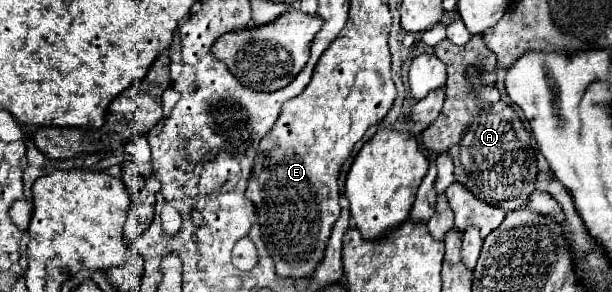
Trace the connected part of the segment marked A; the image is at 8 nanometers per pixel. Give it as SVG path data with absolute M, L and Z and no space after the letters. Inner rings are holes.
M481 34L463 46L443 40L433 50L435 56L447 64L445 104L439 118L417 136L421 146L431 154L449 154L455 164L455 182L465 186L475 198L507 212L523 208L523 202L527 202L527 194L531 194L537 176L533 138L513 106L505 102L485 104L477 100L465 80L465 68L469 64L477 64L487 74L493 74L495 54L483 46Z

